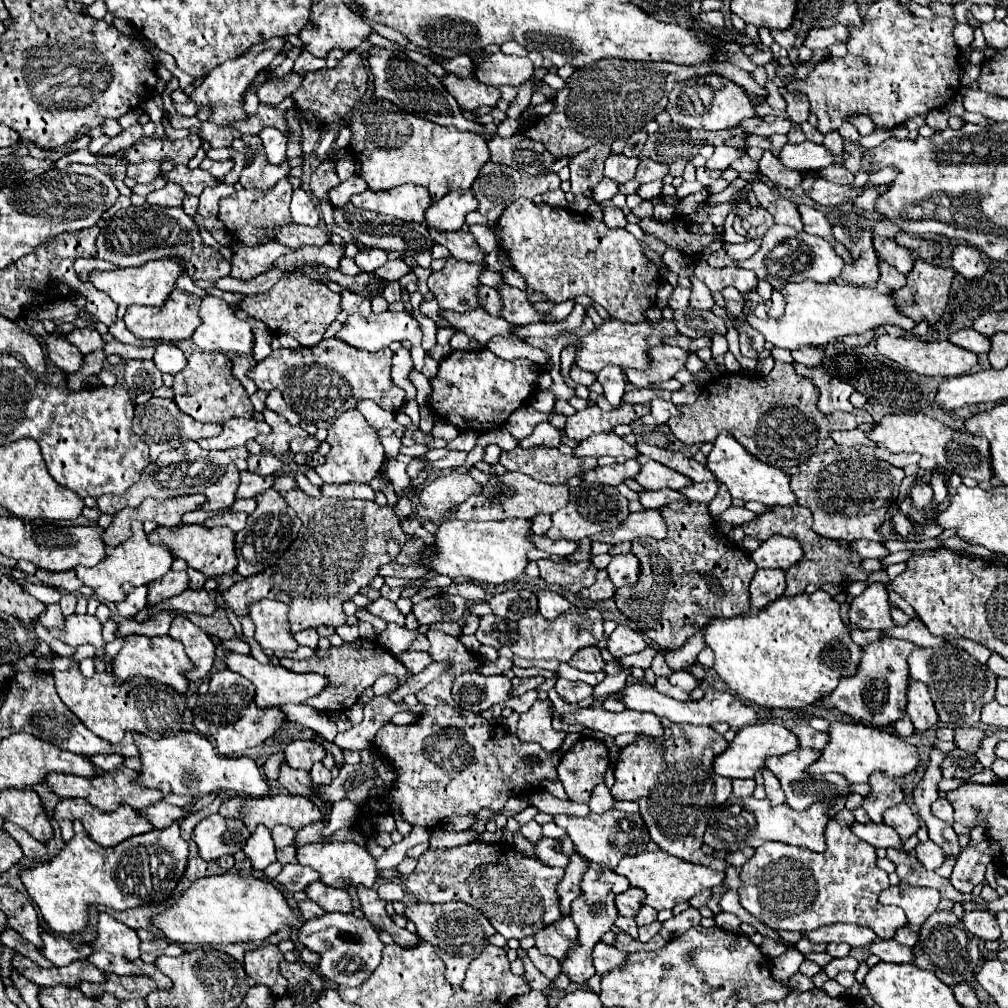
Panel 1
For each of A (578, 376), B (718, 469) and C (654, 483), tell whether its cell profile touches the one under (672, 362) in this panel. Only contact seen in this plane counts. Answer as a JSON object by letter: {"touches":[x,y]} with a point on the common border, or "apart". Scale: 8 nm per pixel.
{"A":"apart","B":"apart","C":"apart"}

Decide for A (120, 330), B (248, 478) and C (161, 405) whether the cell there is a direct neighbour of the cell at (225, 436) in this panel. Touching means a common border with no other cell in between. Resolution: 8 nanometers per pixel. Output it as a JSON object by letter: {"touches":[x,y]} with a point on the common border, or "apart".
{"A":"apart","B":"apart","C":{"touches":[213,436]}}

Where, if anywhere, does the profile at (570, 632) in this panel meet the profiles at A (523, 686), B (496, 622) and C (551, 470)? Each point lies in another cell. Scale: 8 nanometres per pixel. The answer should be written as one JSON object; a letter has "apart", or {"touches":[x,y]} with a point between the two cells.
{"A":"apart","B":{"touches":[516,633]},"C":"apart"}

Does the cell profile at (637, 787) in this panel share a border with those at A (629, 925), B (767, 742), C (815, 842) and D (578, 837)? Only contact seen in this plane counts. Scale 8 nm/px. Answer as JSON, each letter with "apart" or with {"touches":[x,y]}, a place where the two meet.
{"A":"apart","B":{"touches":[712,767]},"C":{"touches":[711,814]},"D":{"touches":[644,825]}}

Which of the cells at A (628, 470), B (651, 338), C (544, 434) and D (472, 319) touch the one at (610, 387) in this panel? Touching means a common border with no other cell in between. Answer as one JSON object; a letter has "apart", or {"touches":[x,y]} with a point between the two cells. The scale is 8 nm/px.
{"A":"apart","B":{"touches":[611,364]},"C":"apart","D":"apart"}

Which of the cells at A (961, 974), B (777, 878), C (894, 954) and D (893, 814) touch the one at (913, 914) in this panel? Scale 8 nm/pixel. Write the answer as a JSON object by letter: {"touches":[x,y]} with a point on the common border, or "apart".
{"A":{"touches":[928,917]},"B":{"touches":[892,905]},"C":"apart","D":"apart"}

